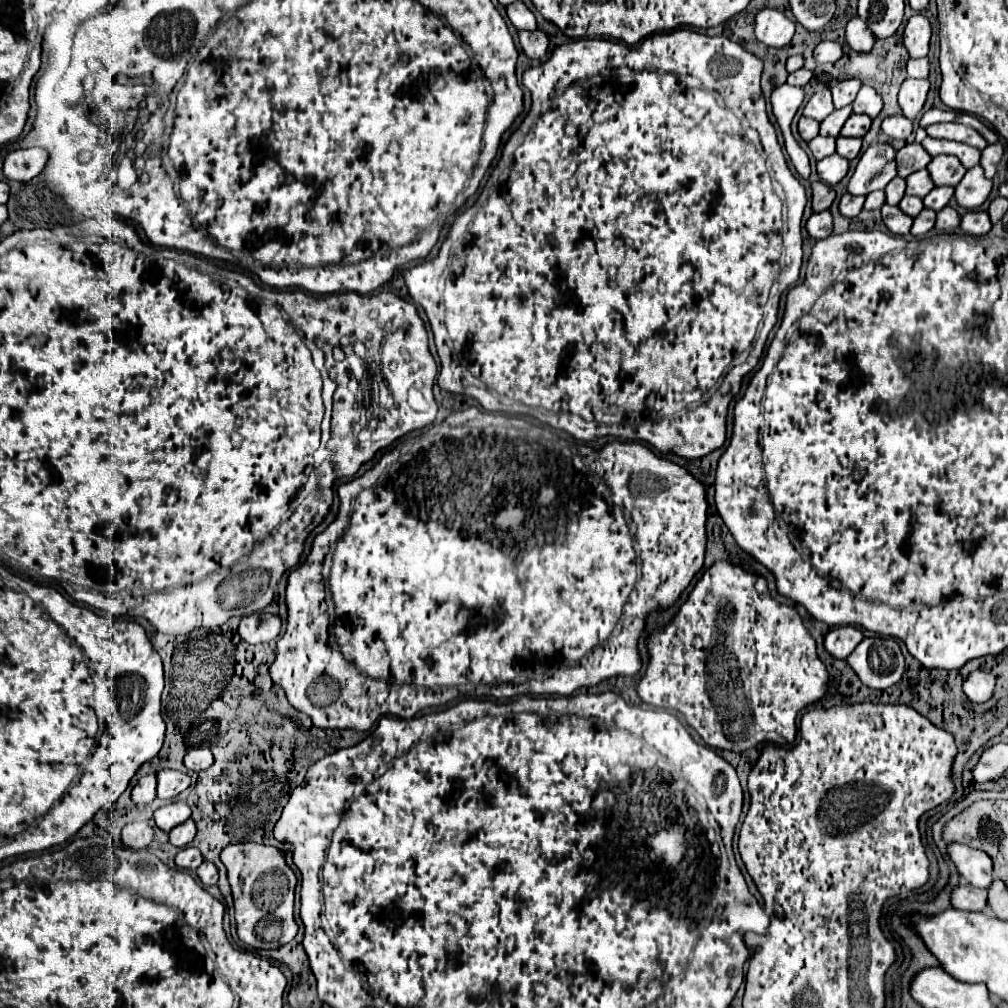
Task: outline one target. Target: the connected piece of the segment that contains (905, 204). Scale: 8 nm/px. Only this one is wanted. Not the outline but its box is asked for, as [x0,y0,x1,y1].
[899,195,923,217]

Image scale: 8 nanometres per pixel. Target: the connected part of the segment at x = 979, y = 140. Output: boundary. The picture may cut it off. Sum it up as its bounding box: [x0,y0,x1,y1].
[927,123,989,149]

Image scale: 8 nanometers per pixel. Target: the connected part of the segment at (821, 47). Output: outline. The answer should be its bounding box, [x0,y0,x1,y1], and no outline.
[815,41,843,63]

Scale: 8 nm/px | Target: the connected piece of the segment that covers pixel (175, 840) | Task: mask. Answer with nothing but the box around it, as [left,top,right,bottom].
[169,819,195,849]

